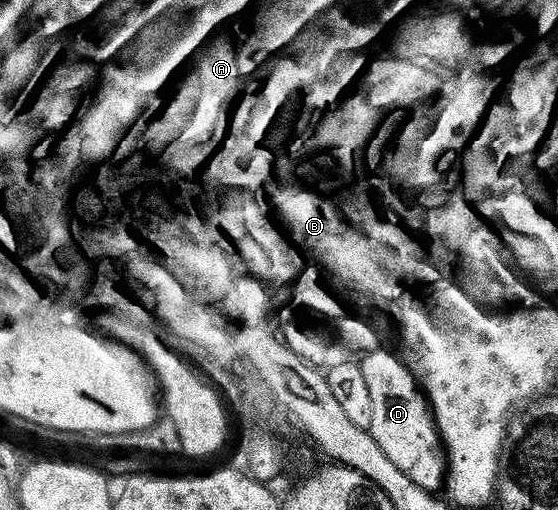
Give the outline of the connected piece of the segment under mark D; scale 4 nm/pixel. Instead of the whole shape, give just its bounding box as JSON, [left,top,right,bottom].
[360,347,446,491]

